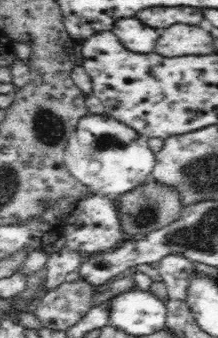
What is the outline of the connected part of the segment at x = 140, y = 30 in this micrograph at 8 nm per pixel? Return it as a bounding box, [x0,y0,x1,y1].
[112,18,158,53]

